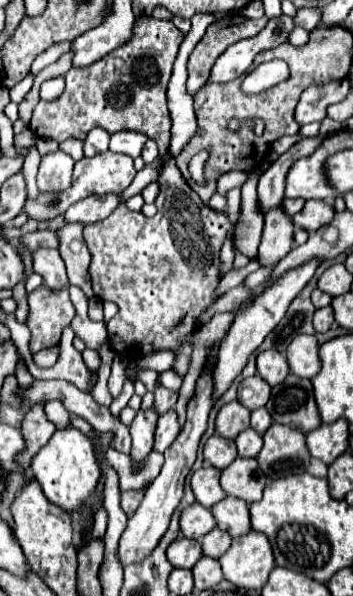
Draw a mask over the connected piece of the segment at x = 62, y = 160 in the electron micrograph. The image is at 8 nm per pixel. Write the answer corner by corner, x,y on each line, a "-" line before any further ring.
55,151
41,159
37,185
41,193
63,193
71,185
71,173
73,173
73,159
63,153

